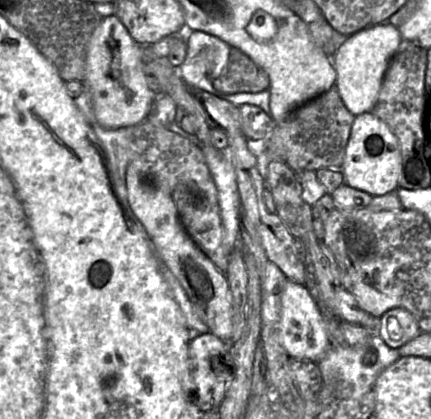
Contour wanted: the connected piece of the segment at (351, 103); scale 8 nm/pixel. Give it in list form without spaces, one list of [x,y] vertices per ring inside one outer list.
[[[373,25],[350,36],[335,53],[333,57],[336,71],[334,87],[346,108],[354,116],[371,111],[378,97],[383,77],[401,40],[398,28],[393,25]]]

